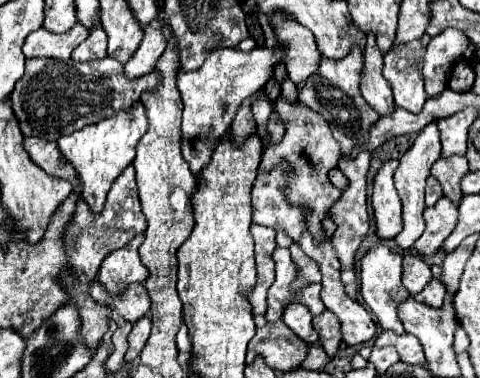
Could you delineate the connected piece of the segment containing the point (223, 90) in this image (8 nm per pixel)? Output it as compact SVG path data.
M265 46L255 48L253 52L241 52L237 48L217 48L205 60L205 64L195 72L177 74L177 88L181 90L183 100L183 124L181 124L181 152L185 162L191 166L193 174L199 174L203 164L211 158L211 152L221 136L227 134L237 108L249 96L265 86L273 76L273 66L283 58L281 46L269 50Z

